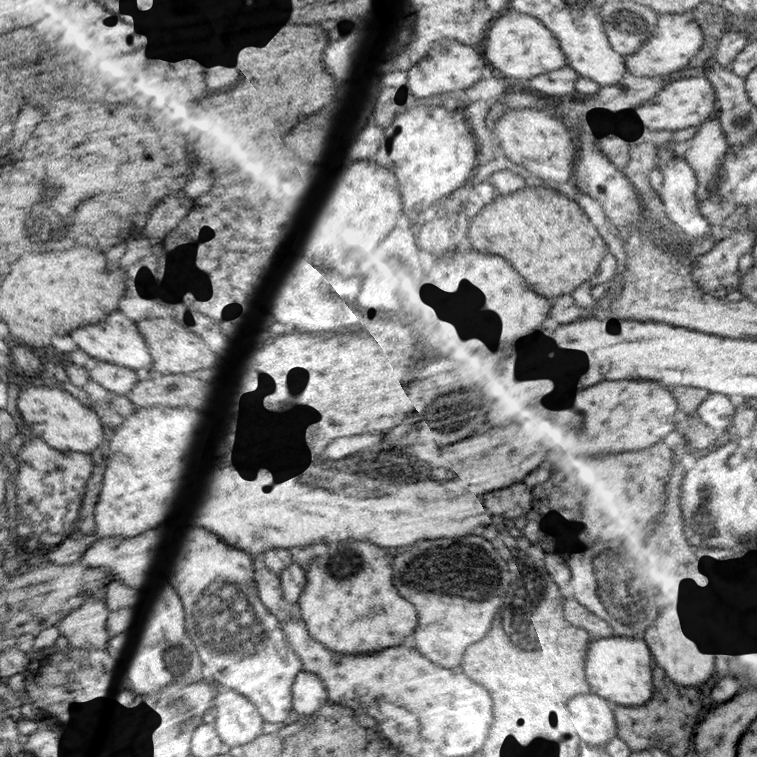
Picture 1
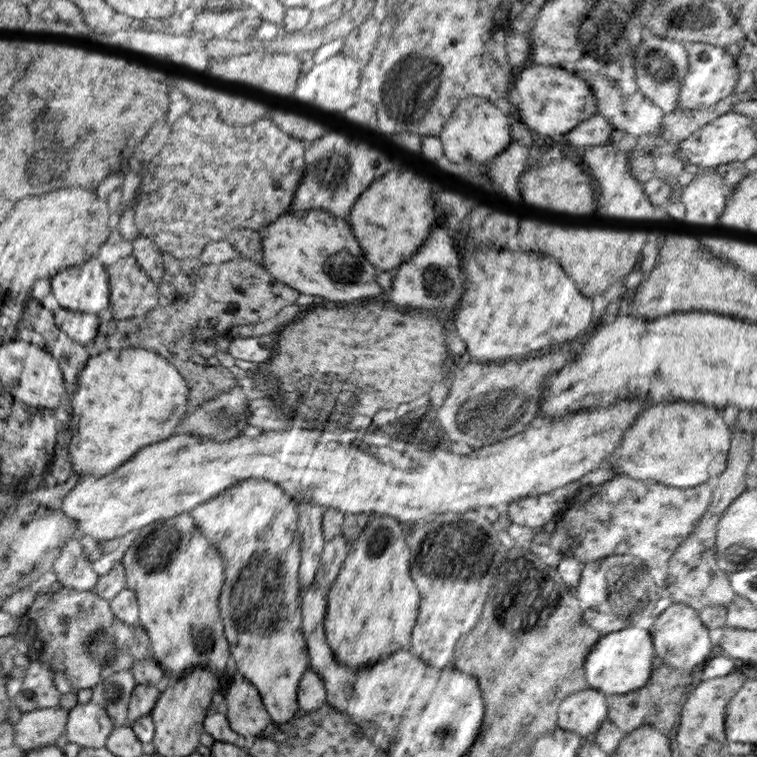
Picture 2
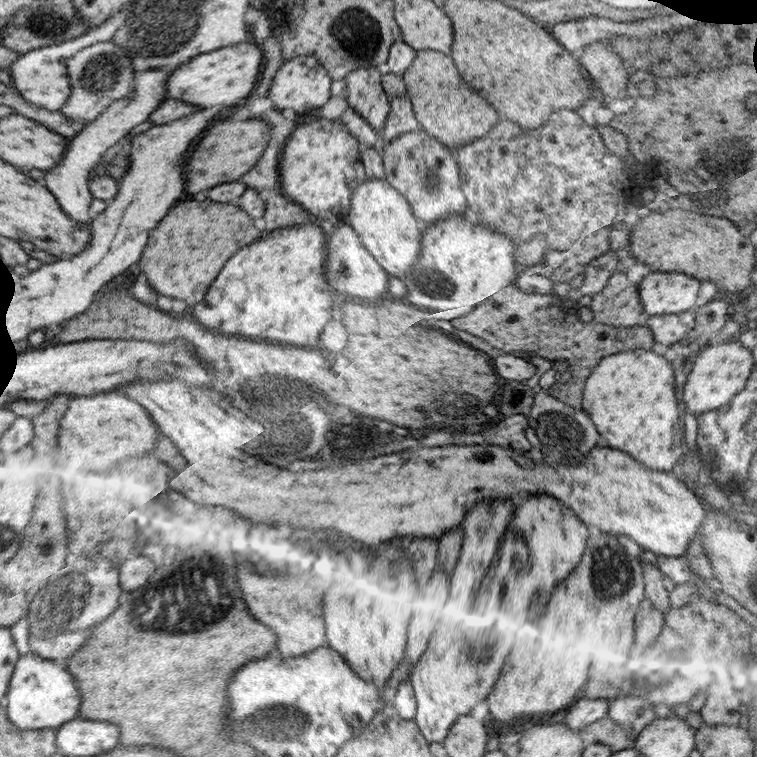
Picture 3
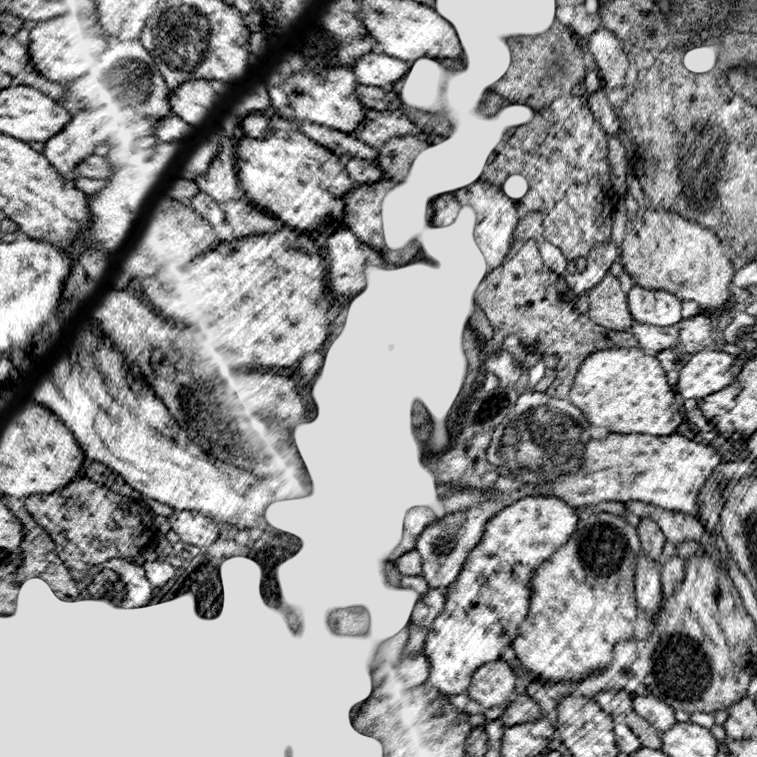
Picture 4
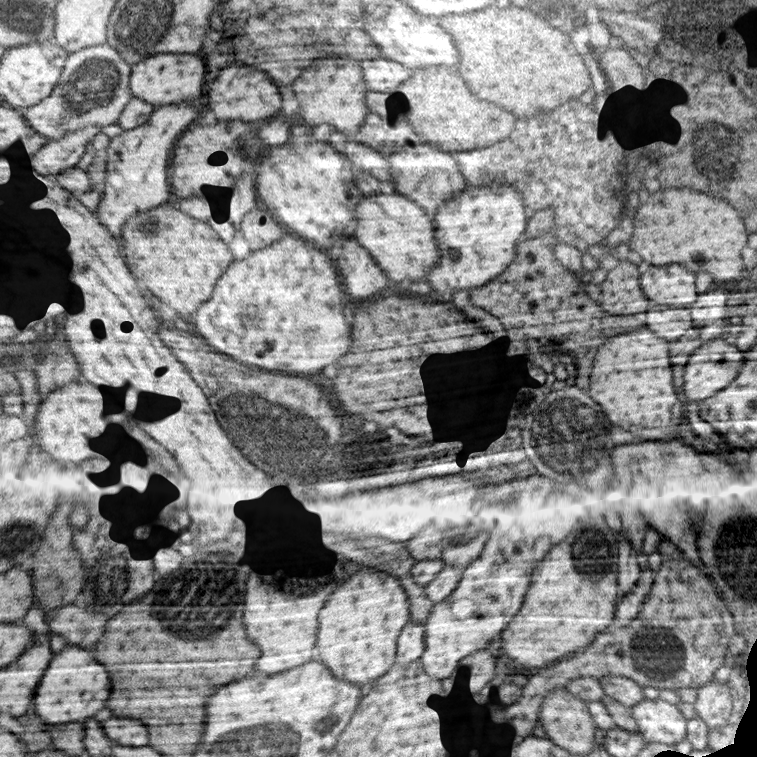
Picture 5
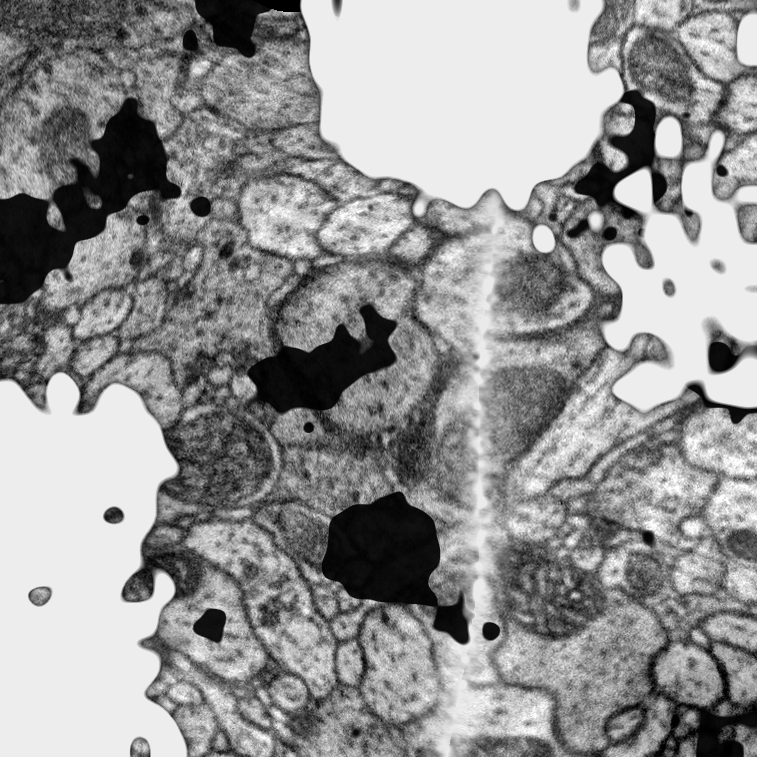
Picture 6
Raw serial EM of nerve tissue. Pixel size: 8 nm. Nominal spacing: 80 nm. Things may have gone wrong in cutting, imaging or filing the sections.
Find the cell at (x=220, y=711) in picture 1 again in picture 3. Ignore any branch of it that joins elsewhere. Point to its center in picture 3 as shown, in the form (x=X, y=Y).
(x=465, y=742)

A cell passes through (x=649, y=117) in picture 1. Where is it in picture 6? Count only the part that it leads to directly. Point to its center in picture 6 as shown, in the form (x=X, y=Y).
(x=756, y=103)

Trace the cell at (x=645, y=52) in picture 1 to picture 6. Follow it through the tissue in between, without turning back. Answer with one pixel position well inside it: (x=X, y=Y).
(x=717, y=46)

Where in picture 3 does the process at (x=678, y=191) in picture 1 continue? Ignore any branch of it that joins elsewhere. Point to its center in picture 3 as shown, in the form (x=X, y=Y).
(x=191, y=16)

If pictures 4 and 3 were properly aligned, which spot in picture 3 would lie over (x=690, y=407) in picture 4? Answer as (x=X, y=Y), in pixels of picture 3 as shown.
(x=688, y=431)

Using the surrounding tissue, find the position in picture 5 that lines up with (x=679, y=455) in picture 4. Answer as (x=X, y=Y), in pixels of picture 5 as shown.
(x=680, y=471)

